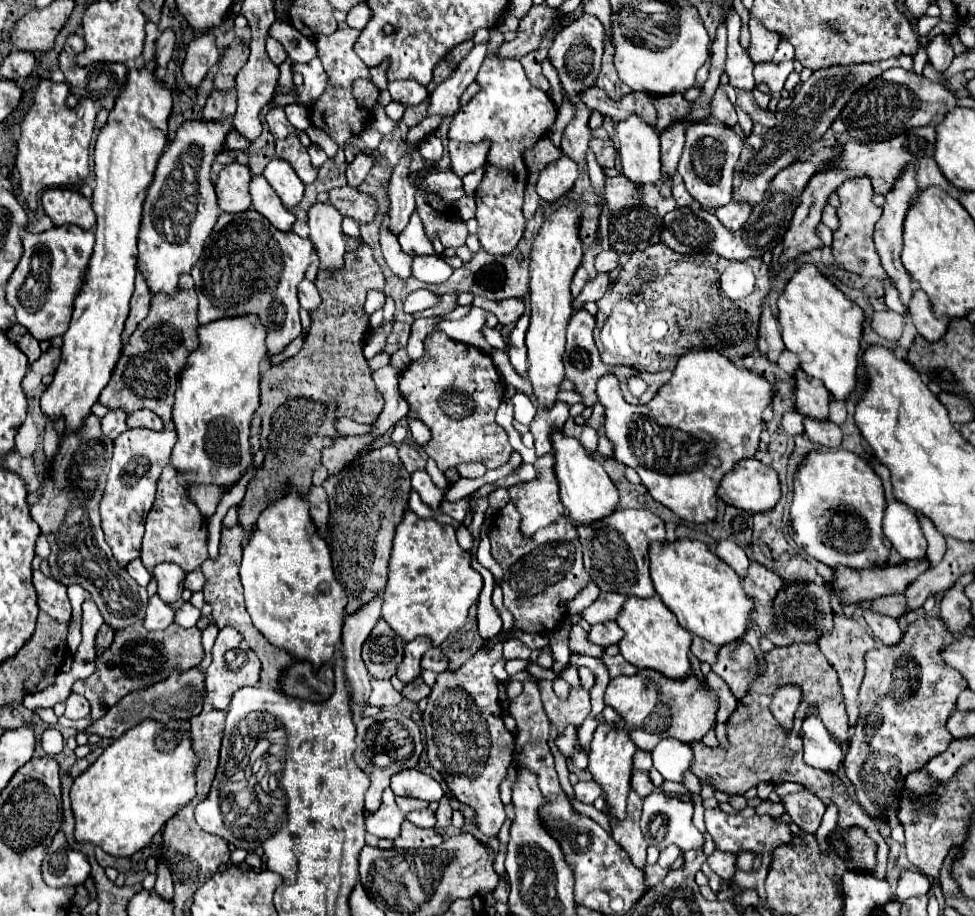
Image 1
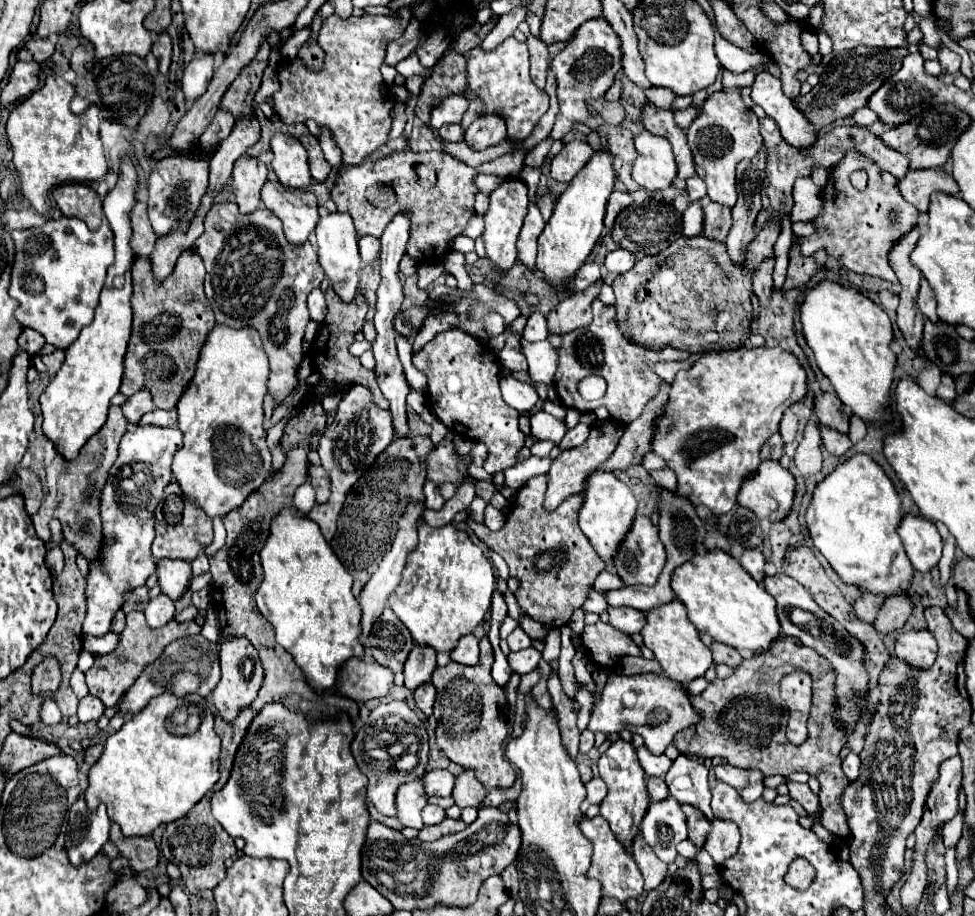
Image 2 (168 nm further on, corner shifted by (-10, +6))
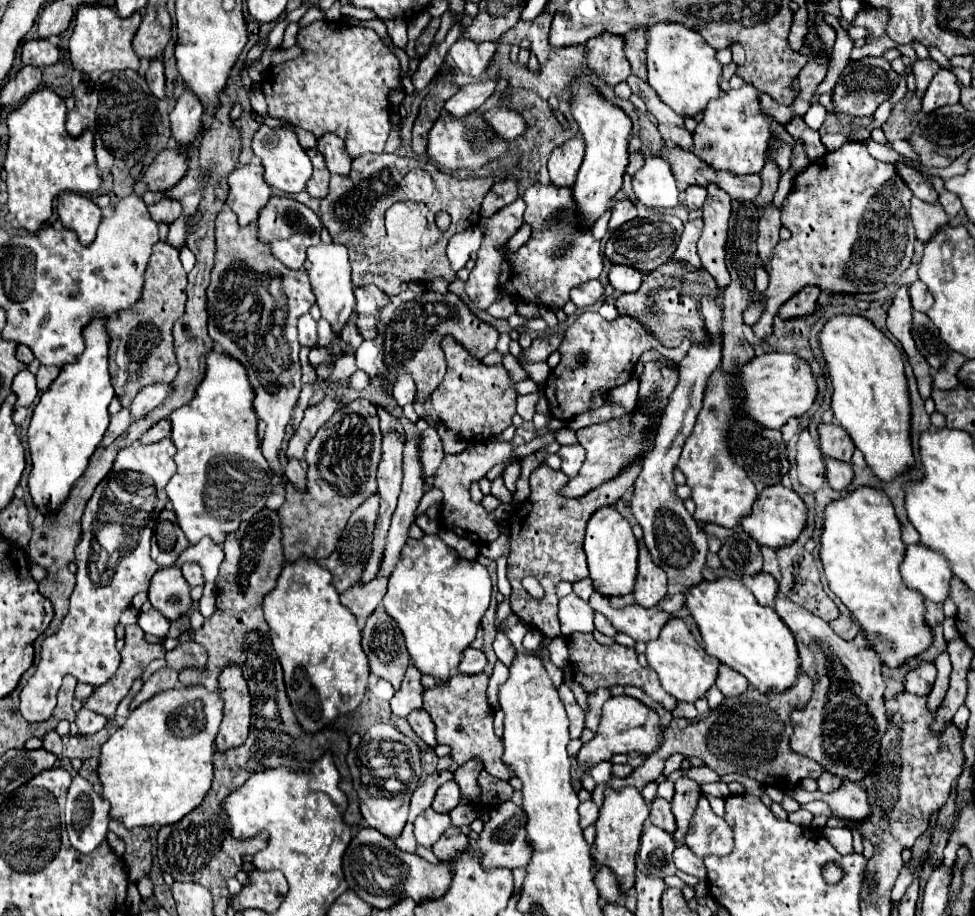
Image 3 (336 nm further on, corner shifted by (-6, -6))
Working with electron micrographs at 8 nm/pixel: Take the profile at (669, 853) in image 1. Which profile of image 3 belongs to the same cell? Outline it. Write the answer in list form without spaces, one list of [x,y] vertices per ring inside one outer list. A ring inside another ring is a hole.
[[[678,846],[674,850],[674,864],[676,864],[678,870],[682,870],[686,874],[698,876],[700,880],[706,878],[706,868],[704,868],[702,858],[698,858],[688,846]]]

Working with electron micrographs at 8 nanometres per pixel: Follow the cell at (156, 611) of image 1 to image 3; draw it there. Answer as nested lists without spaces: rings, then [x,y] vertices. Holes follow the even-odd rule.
[[[148,610],[148,612],[140,612],[140,618],[138,618],[138,626],[150,634],[150,636],[158,636],[158,638],[164,638],[168,634],[168,618],[158,612],[158,610]]]

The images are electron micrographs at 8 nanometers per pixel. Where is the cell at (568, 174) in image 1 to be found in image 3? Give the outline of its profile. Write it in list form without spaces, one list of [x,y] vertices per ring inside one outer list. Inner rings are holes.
[[[574,136],[566,140],[560,148],[556,148],[548,160],[548,172],[554,186],[570,188],[576,180],[576,172],[584,158],[584,140],[582,136]]]

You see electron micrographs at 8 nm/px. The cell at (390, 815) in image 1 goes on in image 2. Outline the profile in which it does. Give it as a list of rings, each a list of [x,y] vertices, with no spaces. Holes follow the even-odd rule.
[[[408,782],[404,784],[398,794],[396,794],[396,804],[398,804],[398,818],[404,826],[410,828],[422,828],[422,808],[428,804],[428,796],[424,792],[424,782]]]

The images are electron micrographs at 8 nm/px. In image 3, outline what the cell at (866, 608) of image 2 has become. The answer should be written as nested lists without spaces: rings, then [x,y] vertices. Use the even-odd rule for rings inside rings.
[[[838,616],[834,622],[830,622],[830,626],[832,626],[834,632],[840,634],[844,640],[852,640],[852,638],[856,638],[856,634],[860,632],[858,622],[852,620],[850,616]]]

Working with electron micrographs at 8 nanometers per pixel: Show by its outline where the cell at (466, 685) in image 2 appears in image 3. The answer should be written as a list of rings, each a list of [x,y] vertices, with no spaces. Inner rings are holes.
[[[454,674],[446,682],[436,684],[424,692],[424,710],[432,716],[436,724],[438,744],[450,746],[450,758],[454,764],[462,766],[468,760],[478,760],[484,770],[500,780],[512,778],[512,772],[500,764],[502,740],[494,734],[494,710],[486,698],[488,676],[482,674]]]

